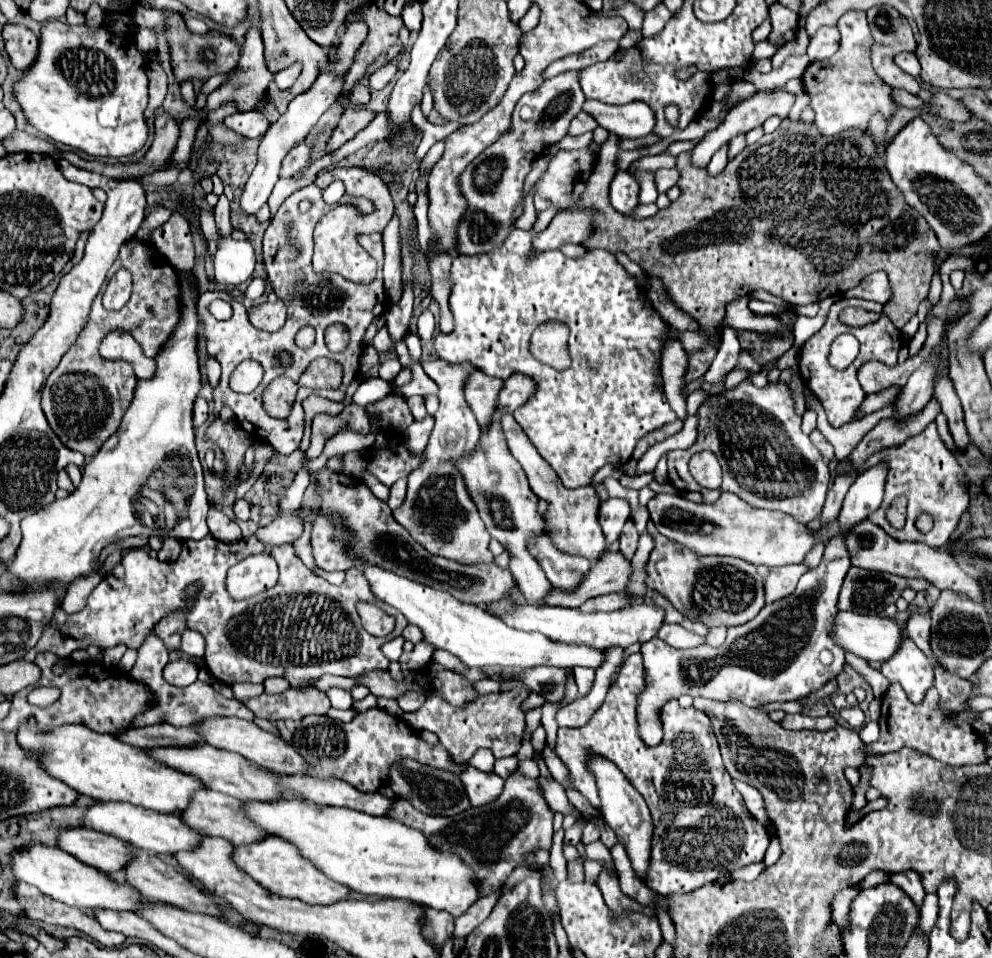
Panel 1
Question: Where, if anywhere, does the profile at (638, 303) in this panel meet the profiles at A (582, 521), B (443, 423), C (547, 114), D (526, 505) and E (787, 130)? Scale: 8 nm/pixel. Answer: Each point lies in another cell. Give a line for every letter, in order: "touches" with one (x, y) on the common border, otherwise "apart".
A: touches (545, 459)
B: touches (458, 362)
C: touches (486, 251)
D: touches (531, 395)
E: touches (602, 248)

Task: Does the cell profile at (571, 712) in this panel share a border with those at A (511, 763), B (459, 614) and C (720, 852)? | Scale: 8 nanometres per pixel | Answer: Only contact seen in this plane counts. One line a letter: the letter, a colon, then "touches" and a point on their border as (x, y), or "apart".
A: apart
B: touches (603, 661)
C: touches (592, 716)

